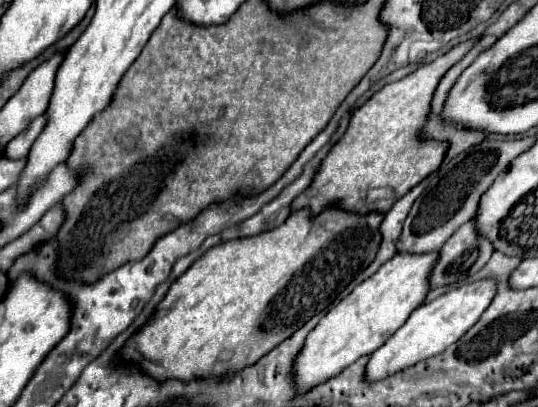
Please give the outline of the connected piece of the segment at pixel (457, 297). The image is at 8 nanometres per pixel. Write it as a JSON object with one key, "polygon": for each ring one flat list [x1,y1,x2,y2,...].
{"polygon":[[483,279,483,281,455,287,455,289,447,291,445,295,437,297,435,301,421,305,419,309,415,309,411,313,407,323,399,327,399,331,395,331,379,349,375,349,375,353,371,353,371,357,365,365,363,379,367,383,387,379,419,361,439,355,441,351,445,351,445,347,459,341,467,333,467,329,471,329,475,325,475,321,479,321,481,313,489,307,493,295,495,295,495,281]]}

